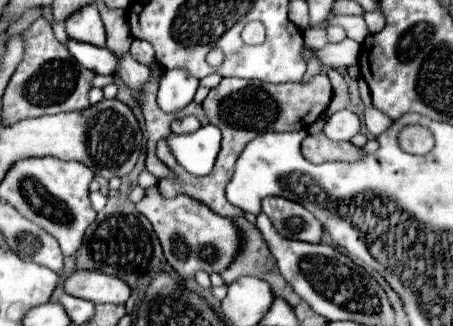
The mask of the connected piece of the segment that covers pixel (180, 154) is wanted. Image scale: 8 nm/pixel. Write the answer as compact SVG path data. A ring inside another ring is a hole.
M213 124L201 126L189 134L169 134L165 138L171 154L193 176L205 176L213 170L219 154L221 130Z

